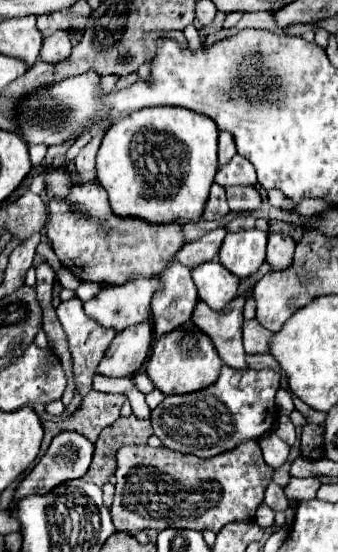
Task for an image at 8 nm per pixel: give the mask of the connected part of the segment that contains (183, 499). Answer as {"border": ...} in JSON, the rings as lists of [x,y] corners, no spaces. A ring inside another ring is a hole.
{"border":[[[256,441],[240,443],[210,459],[198,459],[196,455],[184,455],[168,447],[126,445],[118,451],[116,461],[112,521],[116,531],[130,535],[148,529],[162,531],[166,527],[196,531],[212,529],[218,533],[226,523],[252,521],[274,473],[262,459],[262,449]]]}

